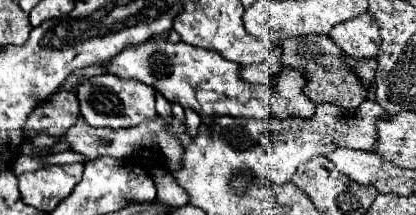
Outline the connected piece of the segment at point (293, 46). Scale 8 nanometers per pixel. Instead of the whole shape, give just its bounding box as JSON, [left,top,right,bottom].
[282,34,368,108]

